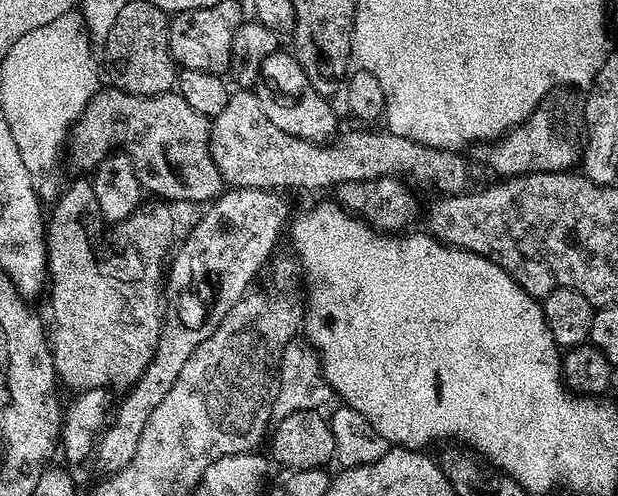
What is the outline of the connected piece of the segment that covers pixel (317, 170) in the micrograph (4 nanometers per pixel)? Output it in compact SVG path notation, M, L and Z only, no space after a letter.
M238 88L210 123L210 151L223 183L230 188L281 191L286 188L282 186L299 186L302 190L322 190L325 186L336 188L341 182L367 182L391 176L416 178L426 186L442 190L438 192L446 196L463 193L469 187L466 185L470 182L470 166L461 153L422 146L382 128L358 129L362 130L339 133L329 144L288 136L288 132L280 132L264 116L264 108L260 108L253 89Z

